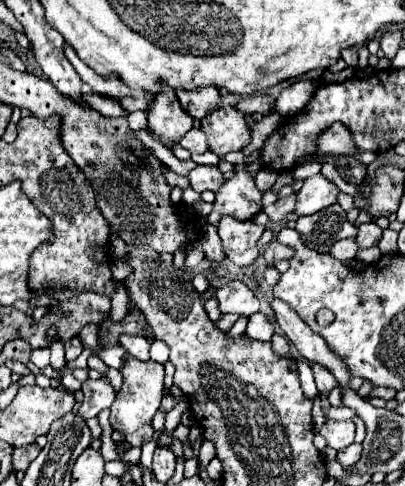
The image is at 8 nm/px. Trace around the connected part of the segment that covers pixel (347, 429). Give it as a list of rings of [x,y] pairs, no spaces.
[[[327,420],[323,424],[323,428],[319,430],[319,434],[327,440],[327,444],[335,450],[343,450],[347,448],[353,438],[355,438],[355,424],[353,420],[347,422],[337,422],[337,420]]]

